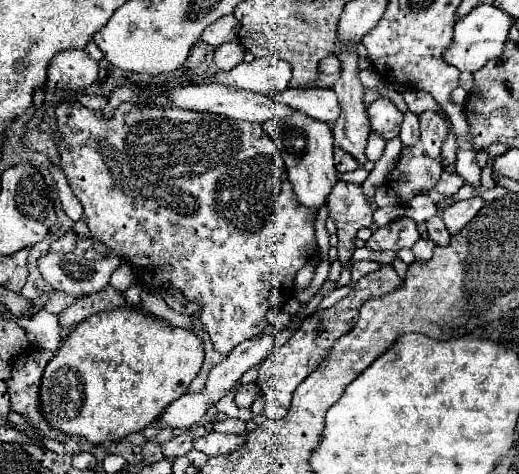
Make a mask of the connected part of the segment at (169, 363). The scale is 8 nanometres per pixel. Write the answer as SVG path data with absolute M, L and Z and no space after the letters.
M125 305L125 307L117 309L117 311L103 311L101 315L91 315L85 321L81 321L79 327L75 327L67 335L67 339L63 339L61 349L47 363L45 373L43 373L43 383L41 383L41 411L43 411L43 415L45 415L45 419L47 419L47 423L51 427L61 429L69 437L85 437L93 445L97 445L97 443L109 443L109 441L119 441L119 439L127 437L129 433L137 433L137 431L149 427L149 423L153 423L163 413L163 409L169 403L173 403L175 399L179 399L181 395L185 395L187 389L189 389L189 383L197 377L201 365L203 365L203 341L201 341L199 335L195 335L195 331L183 329L183 327L173 327L169 321L159 319L159 317L155 317L151 313L143 313L139 307Z

